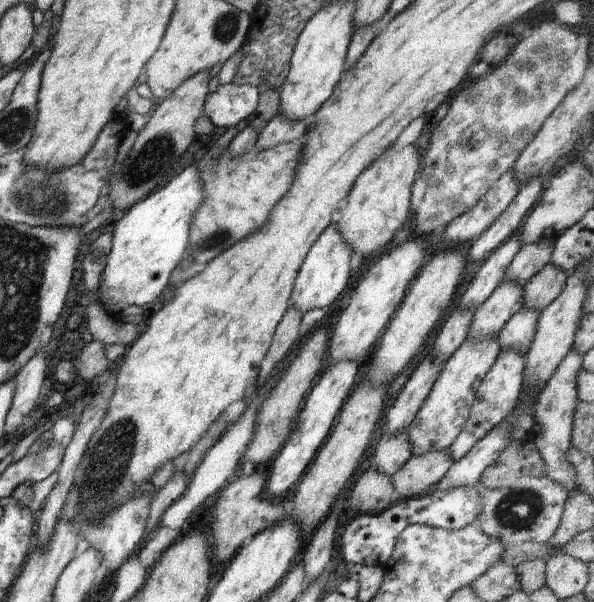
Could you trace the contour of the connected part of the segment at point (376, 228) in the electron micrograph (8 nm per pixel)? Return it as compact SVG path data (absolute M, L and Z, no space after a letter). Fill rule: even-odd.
M416 143L402 150L391 145L382 156L378 156L366 170L362 170L354 182L345 202L340 208L342 218L336 223L344 242L363 258L374 256L395 238L395 232L411 216L411 188L420 172L421 156Z

